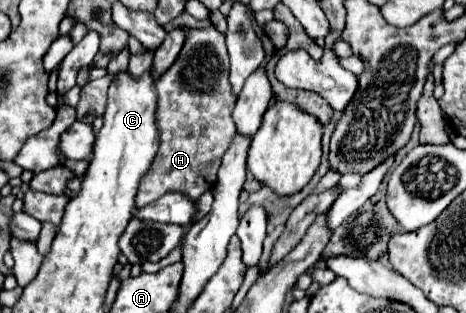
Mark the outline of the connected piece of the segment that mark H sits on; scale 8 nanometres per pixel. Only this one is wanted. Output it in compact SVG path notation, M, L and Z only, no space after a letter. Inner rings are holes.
M182 26L170 30L164 38L164 44L156 48L152 72L154 76L160 76L164 72L156 80L160 150L148 176L140 182L136 208L152 204L152 200L160 198L166 192L182 192L190 200L198 200L208 188L216 184L220 158L228 150L228 144L236 134L236 126L232 120L236 96L232 96L232 88L228 84L226 42L224 34L218 32L214 26L208 26L204 30L190 28L188 34Z

